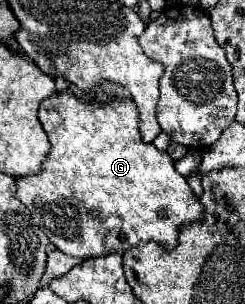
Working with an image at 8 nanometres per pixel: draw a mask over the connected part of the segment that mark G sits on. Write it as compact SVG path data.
M60 90L40 102L38 120L52 144L38 174L16 178L16 198L30 210L34 224L64 254L92 258L126 252L140 240L156 240L172 250L178 244L178 228L202 218L204 206L192 194L184 176L174 170L168 152L144 144L138 132L136 104L128 98L108 102L84 102L70 90Z

